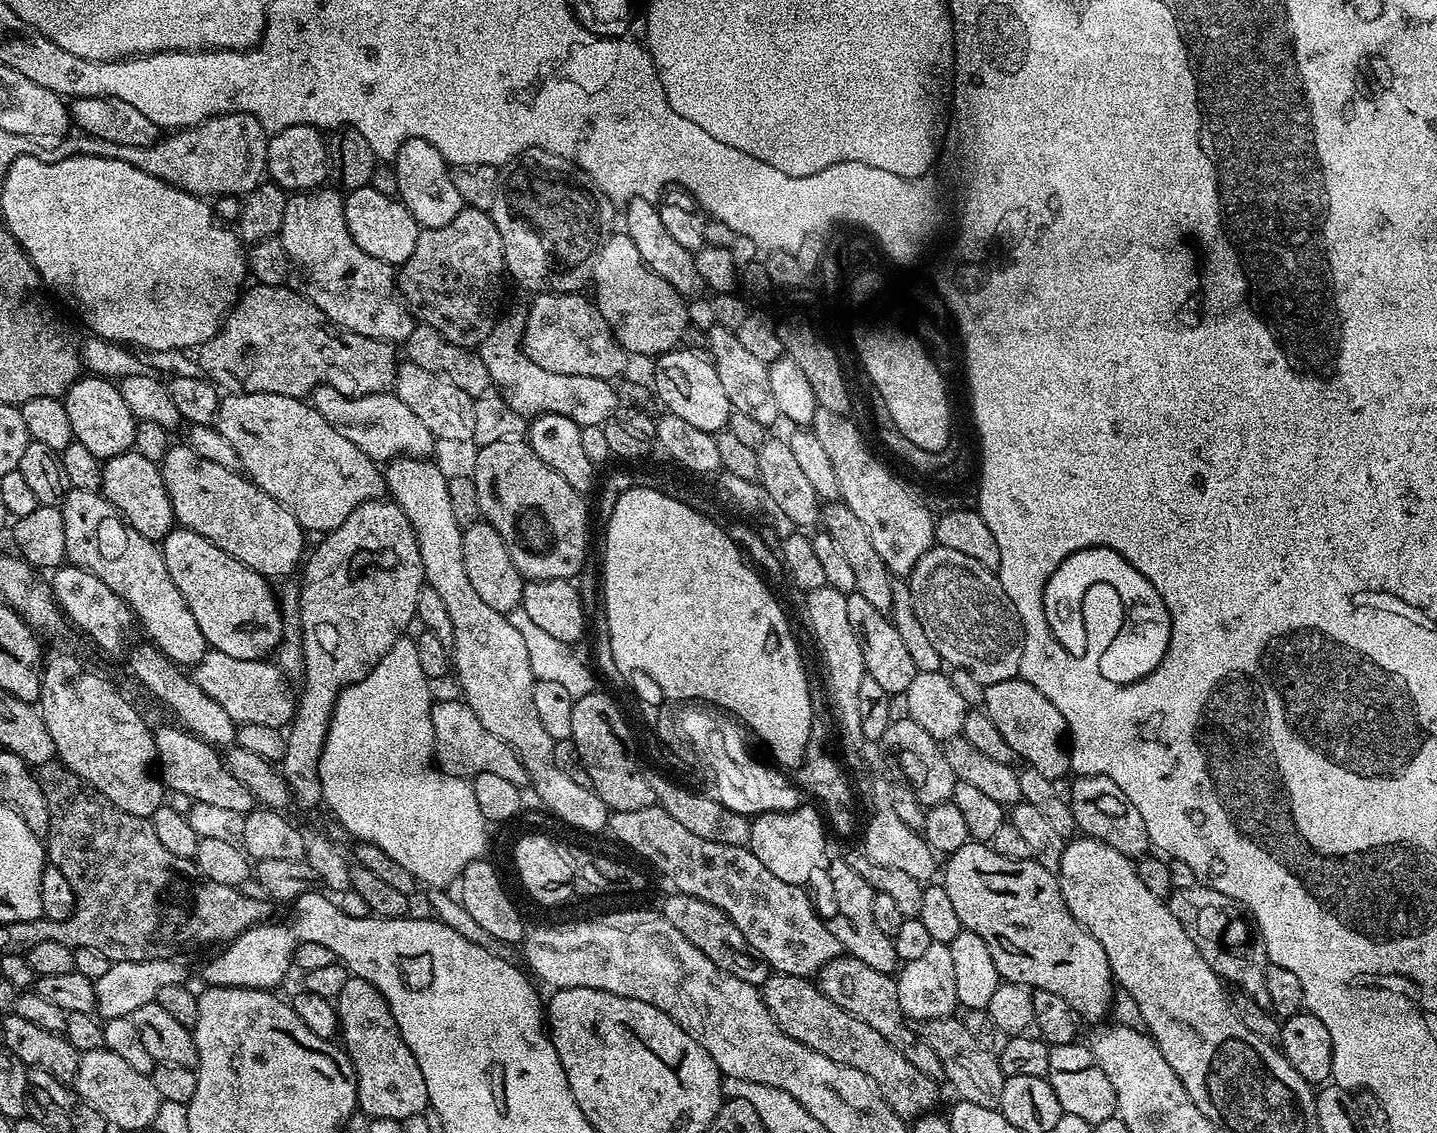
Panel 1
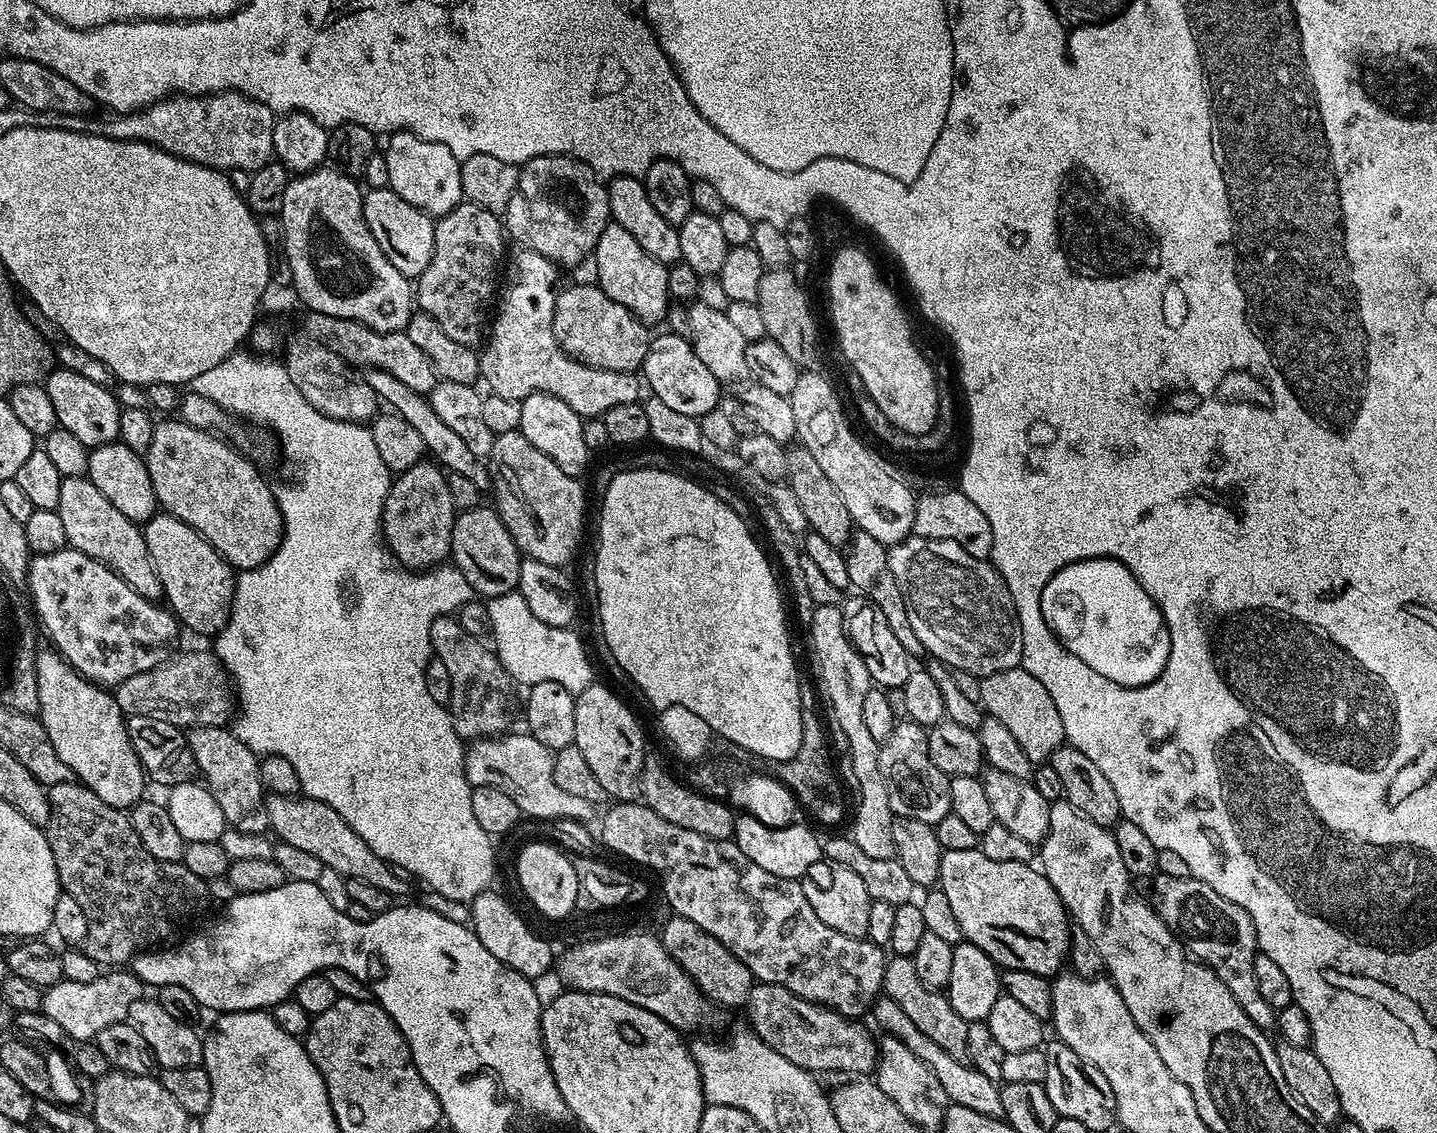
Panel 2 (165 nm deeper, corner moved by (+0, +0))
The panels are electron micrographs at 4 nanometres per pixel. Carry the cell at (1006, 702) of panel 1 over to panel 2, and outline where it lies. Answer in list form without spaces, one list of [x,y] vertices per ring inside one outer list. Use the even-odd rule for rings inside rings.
[[[1011,668],[983,677],[979,681],[978,700],[987,715],[998,718],[1002,726],[1010,729],[1010,734],[1014,734],[1018,746],[1022,746],[1026,758],[1034,762],[1044,762],[1065,743],[1064,727],[1062,718],[1058,715],[1058,706],[1054,706],[1054,698],[1050,698],[1046,686],[1038,682],[1036,672],[1027,672],[1026,668]]]

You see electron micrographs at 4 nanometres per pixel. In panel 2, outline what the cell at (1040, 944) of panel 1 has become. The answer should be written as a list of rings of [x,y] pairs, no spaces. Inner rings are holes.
[[[974,847],[970,850],[950,850],[941,855],[938,886],[946,894],[946,899],[948,899],[951,908],[954,910],[954,918],[958,918],[958,926],[962,926],[962,934],[967,943],[978,946],[978,950],[985,952],[1001,969],[1030,970],[1030,974],[1038,974],[1039,976],[1052,978],[1065,967],[1068,958],[1070,917],[1063,902],[1058,898],[1054,886],[1050,886],[1050,882],[1045,878],[1043,871],[1036,866],[1031,868],[1032,866],[1033,865],[1028,862],[994,862],[994,858],[986,858],[986,854],[982,854],[979,847]]]

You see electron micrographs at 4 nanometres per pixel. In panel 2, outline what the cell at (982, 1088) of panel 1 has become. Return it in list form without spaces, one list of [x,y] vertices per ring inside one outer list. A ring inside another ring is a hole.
[[[892,956],[884,966],[884,987],[883,995],[894,998],[898,1002],[898,1007],[910,1017],[910,1022],[926,1034],[926,1038],[936,1043],[950,1058],[958,1058],[967,1061],[968,1047],[966,1046],[966,1030],[969,1021],[963,1020],[962,1017],[950,1006],[947,995],[943,991],[935,988],[927,988],[918,978],[918,970],[914,970],[914,962],[910,956]]]

